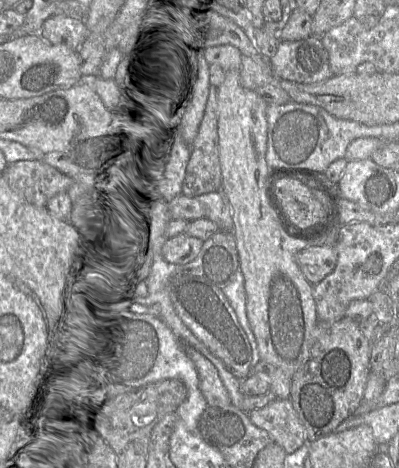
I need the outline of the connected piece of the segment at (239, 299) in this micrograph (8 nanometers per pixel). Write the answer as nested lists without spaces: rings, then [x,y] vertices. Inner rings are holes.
[[[239,267],[233,280],[226,286],[220,288],[231,307],[235,311],[239,324],[244,330],[251,347],[251,366],[254,367],[260,360],[257,342],[250,327],[246,313],[246,293],[244,289],[244,276]]]

